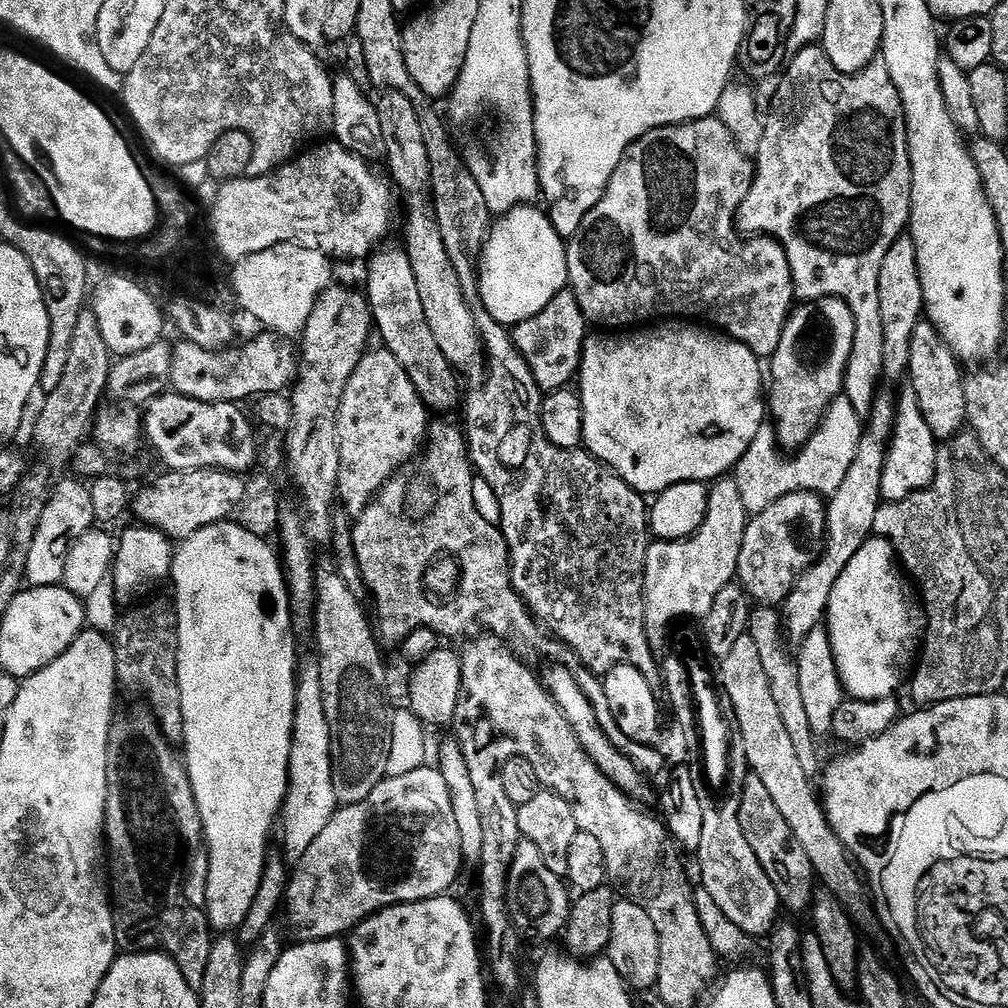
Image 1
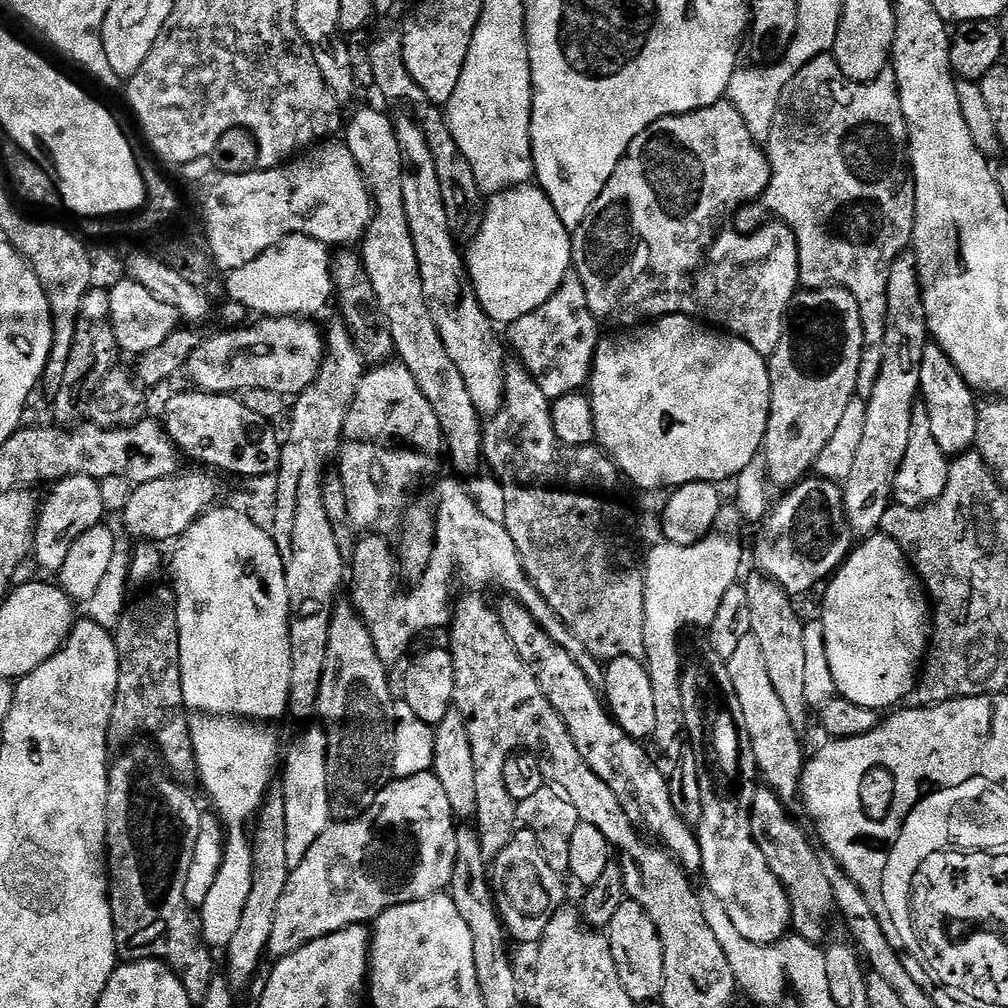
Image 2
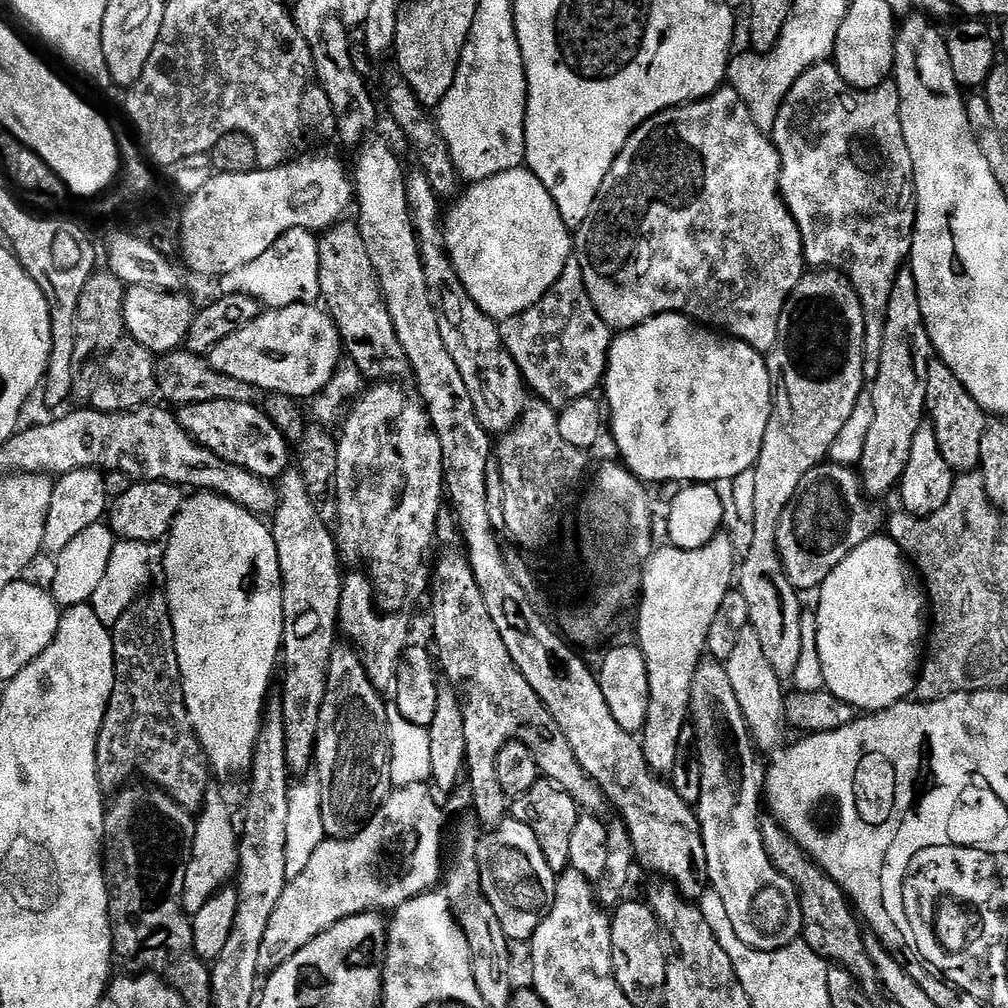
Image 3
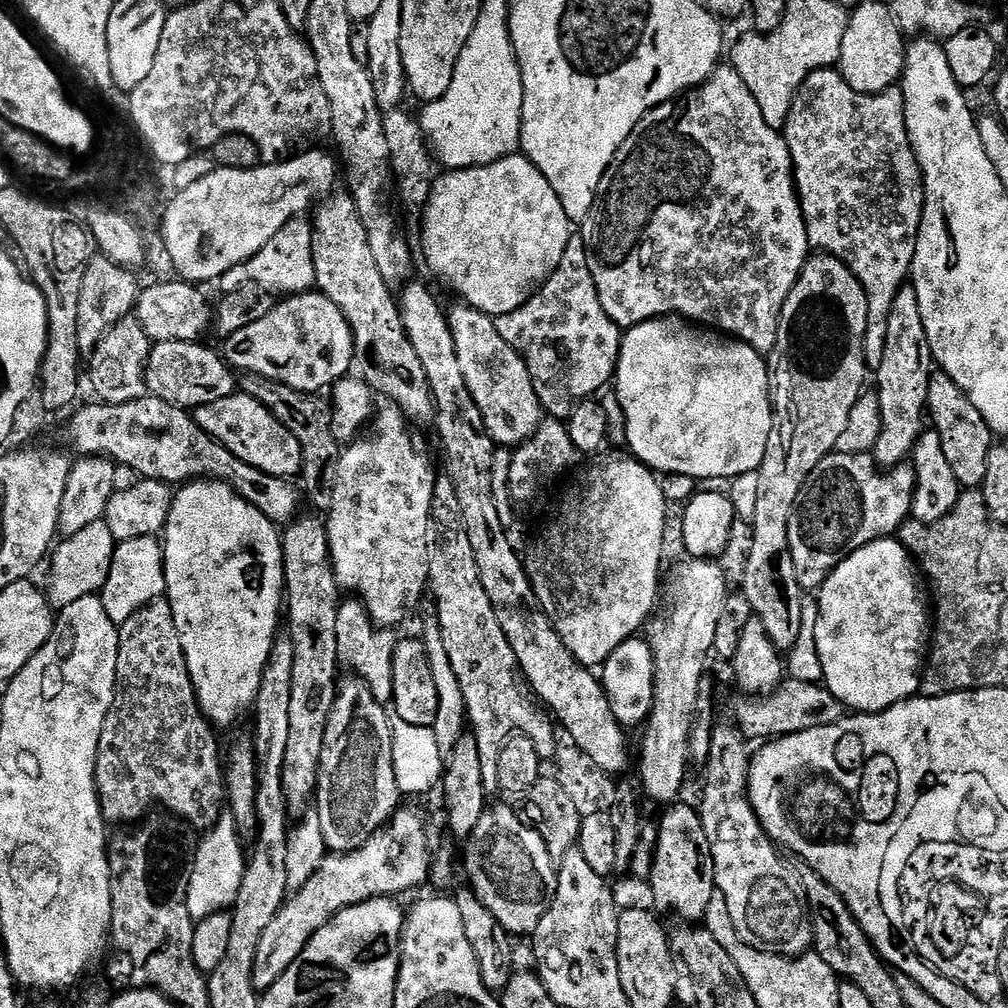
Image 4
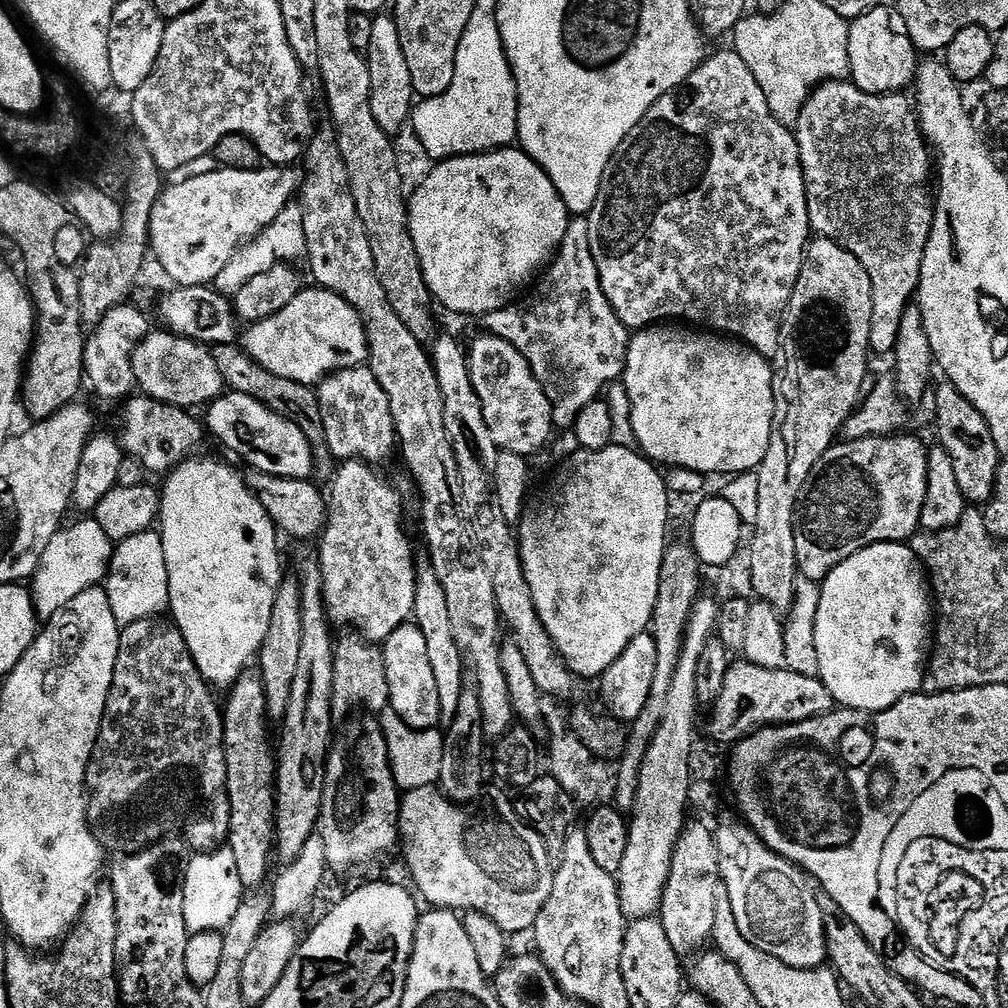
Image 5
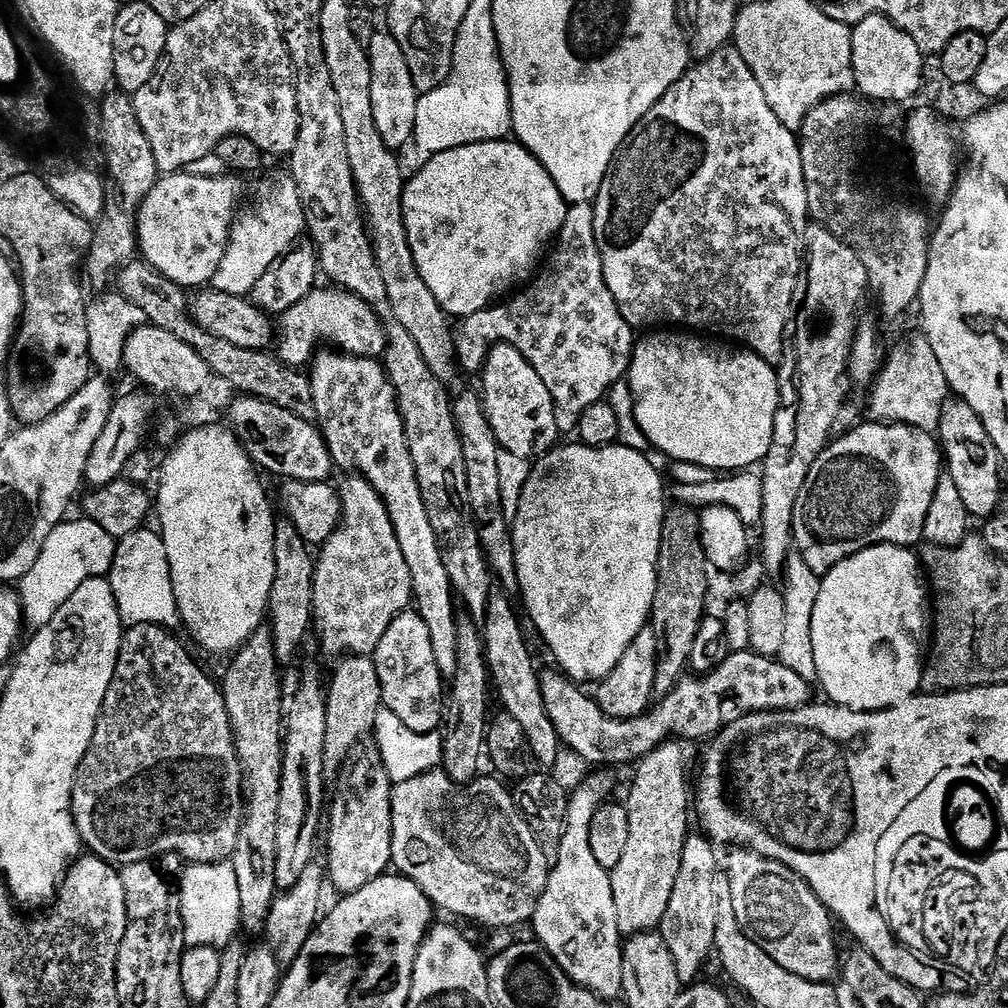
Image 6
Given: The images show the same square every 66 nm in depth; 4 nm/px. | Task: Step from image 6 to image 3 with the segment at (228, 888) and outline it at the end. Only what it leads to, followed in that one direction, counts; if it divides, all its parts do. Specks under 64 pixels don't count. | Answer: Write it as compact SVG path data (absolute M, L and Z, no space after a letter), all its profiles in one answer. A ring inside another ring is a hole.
M216 786L209 787L204 806L199 809L195 822L192 861L188 863L184 887L184 911L189 914L202 910L202 906L206 906L206 902L210 902L237 875L240 862L240 838L237 825L232 825L232 808Z

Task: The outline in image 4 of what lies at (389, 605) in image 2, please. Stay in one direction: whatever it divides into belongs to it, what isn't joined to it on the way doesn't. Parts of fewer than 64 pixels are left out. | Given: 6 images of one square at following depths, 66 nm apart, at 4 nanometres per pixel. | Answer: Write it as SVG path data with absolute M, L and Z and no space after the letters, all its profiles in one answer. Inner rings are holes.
M348 598L341 603L338 611L338 658L341 665L351 675L356 676L370 688L370 694L379 704L388 706L392 703L392 663L394 650L398 643L395 631L377 628L370 618L366 606L358 598Z

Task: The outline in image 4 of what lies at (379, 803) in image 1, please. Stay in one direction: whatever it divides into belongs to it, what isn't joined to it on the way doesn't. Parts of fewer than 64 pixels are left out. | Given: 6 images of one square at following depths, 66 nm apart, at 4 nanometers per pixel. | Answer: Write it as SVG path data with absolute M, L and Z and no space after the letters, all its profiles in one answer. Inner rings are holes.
M407 806L397 808L391 820L380 831L374 833L358 850L325 855L314 878L310 878L310 882L306 882L306 886L295 889L285 899L274 922L270 922L270 926L266 926L261 940L258 941L258 951L254 953L254 974L252 975L252 985L256 988L257 993L268 992L270 986L274 986L274 982L278 982L278 978L282 978L282 974L286 974L286 970L292 965L294 958L298 958L298 954L302 954L302 950L308 945L312 935L319 928L330 923L342 910L379 896L399 897L399 892L408 892L411 888L418 887L427 876L430 876L433 864L432 852L428 849L428 828L424 825L423 818L414 809L407 808Z

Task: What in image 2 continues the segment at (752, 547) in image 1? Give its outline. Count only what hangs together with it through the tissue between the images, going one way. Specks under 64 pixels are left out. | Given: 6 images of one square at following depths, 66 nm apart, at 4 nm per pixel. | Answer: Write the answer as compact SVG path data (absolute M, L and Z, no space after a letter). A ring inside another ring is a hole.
M804 478L793 484L788 492L763 517L764 525L760 528L760 537L756 540L756 564L759 575L774 581L789 596L799 598L803 592L811 590L815 584L823 585L848 558L850 529L844 518L844 493L839 483L823 478Z

